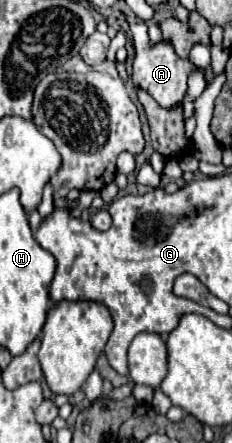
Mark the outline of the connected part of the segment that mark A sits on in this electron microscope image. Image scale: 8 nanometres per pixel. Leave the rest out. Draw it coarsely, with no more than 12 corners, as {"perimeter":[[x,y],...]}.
{"perimeter":[[132,23],[132,83],[162,107],[184,99],[190,61]]}

